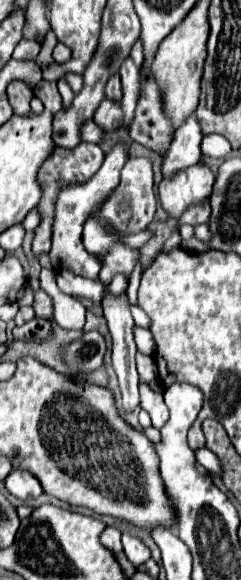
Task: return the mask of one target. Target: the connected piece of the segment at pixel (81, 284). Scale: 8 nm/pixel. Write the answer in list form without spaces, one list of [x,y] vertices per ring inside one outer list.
[[[58,270],[55,279],[59,289],[73,297],[84,297],[93,302],[101,302],[105,286],[99,280],[91,280],[75,275],[71,270]]]

